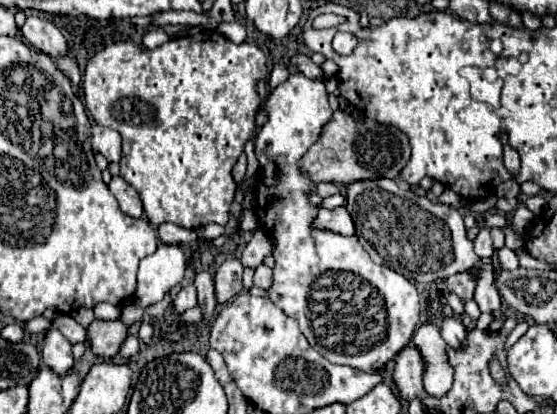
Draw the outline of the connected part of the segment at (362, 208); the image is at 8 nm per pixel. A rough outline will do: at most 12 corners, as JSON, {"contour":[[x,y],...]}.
{"contour":[[396,181],[348,185],[374,263],[434,283],[478,265],[462,215]]}

